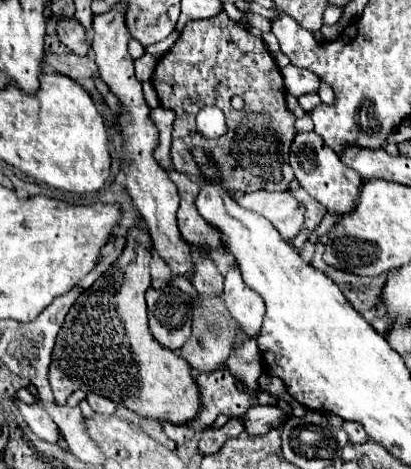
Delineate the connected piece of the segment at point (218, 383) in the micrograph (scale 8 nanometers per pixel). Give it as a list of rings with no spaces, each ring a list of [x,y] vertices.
[[[217,369],[217,371],[213,371],[213,373],[197,373],[197,375],[195,375],[195,383],[197,383],[199,395],[201,395],[199,413],[197,413],[189,423],[181,423],[181,425],[177,425],[177,423],[167,423],[167,425],[163,425],[165,433],[169,435],[169,439],[173,439],[177,445],[187,443],[197,431],[203,431],[205,427],[209,427],[219,413],[223,413],[223,415],[227,415],[227,417],[231,417],[231,419],[239,419],[239,417],[241,417],[249,407],[253,407],[253,405],[267,405],[267,403],[275,405],[275,403],[277,403],[277,399],[273,399],[269,393],[263,393],[261,389],[257,389],[257,391],[241,391],[241,389],[237,387],[237,383],[235,383],[235,377],[233,377],[227,369]]]

